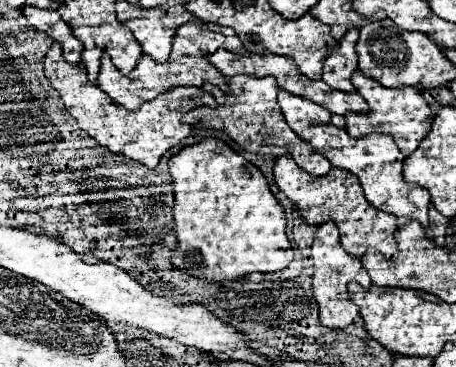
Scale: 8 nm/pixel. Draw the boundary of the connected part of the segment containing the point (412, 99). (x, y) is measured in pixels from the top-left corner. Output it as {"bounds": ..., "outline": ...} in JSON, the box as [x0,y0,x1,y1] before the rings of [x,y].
{"bounds":[345,71,433,155],"outline":[[[361,71],[357,75],[353,75],[353,85],[355,85],[357,93],[367,101],[369,113],[367,115],[365,113],[347,113],[345,115],[345,119],[347,119],[345,131],[355,139],[365,137],[369,133],[391,135],[395,139],[397,147],[401,149],[401,153],[411,155],[419,147],[423,137],[429,133],[431,121],[433,121],[431,109],[423,97],[423,93],[419,89],[407,89],[407,87],[385,89],[381,83],[365,77]]]}

